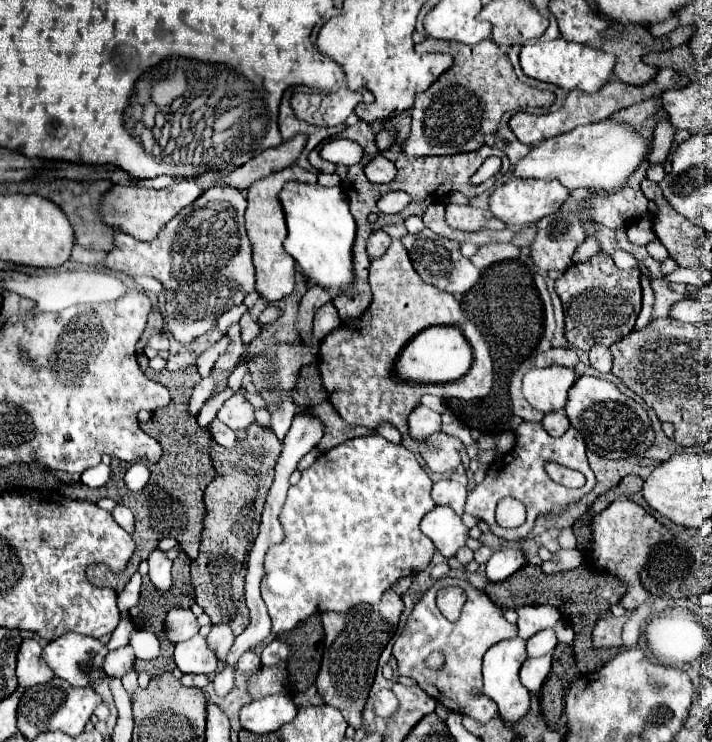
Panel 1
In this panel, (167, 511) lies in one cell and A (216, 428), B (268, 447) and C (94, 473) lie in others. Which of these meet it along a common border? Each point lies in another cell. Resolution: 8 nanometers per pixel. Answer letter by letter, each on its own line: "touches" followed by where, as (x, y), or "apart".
A: touches (209, 434)
B: touches (203, 500)
C: touches (99, 486)

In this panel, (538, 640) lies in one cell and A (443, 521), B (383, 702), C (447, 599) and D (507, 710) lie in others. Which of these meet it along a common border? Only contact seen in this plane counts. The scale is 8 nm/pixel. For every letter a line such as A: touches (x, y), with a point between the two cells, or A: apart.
A: apart
B: apart
C: apart
D: touches (525, 649)

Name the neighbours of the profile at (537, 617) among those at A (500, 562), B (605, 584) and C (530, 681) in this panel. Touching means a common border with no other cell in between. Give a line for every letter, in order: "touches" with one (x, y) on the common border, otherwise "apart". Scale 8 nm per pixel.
A: apart
B: touches (541, 604)
C: apart

